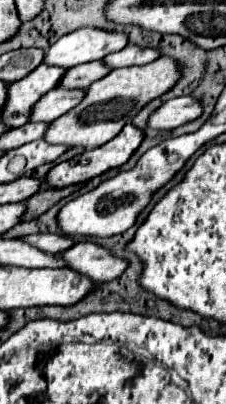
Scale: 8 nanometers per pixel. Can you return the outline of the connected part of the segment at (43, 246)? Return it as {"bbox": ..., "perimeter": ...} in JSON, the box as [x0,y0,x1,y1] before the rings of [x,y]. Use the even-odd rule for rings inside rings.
{"bbox":[23,232,75,254],"perimeter":[[[45,232],[45,234],[31,234],[27,238],[23,238],[25,242],[37,246],[39,250],[45,250],[49,254],[59,254],[63,250],[69,250],[75,240],[71,236],[65,236],[65,234],[51,234],[51,232]]]}

